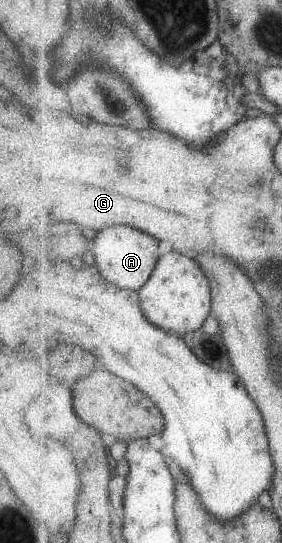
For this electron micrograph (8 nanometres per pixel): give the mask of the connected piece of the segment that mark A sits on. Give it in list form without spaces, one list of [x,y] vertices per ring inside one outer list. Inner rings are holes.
[[[113,225],[97,235],[92,253],[103,278],[120,289],[139,292],[149,282],[162,257],[159,241],[145,231],[125,225]]]

